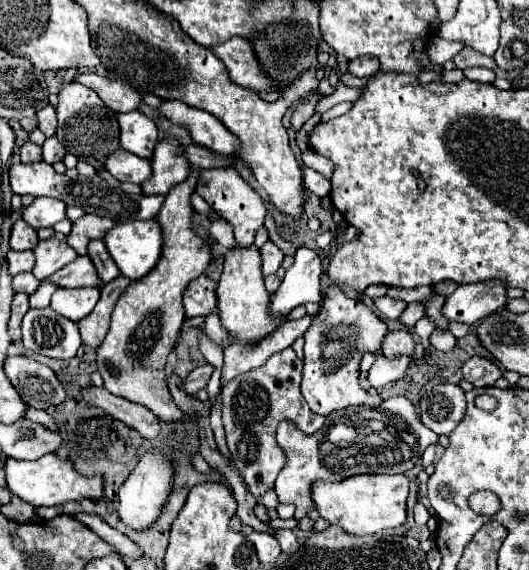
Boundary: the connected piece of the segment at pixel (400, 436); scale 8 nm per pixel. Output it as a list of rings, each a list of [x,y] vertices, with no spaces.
[[[405,396],[383,400],[377,408],[349,406],[325,418],[325,424],[315,434],[307,436],[293,424],[281,422],[277,442],[287,454],[287,466],[275,480],[275,492],[281,504],[295,506],[295,520],[301,520],[307,510],[313,510],[311,484],[315,480],[337,482],[355,474],[401,474],[409,472],[421,460],[423,450],[437,442],[437,434],[423,426],[415,414],[415,406]]]

